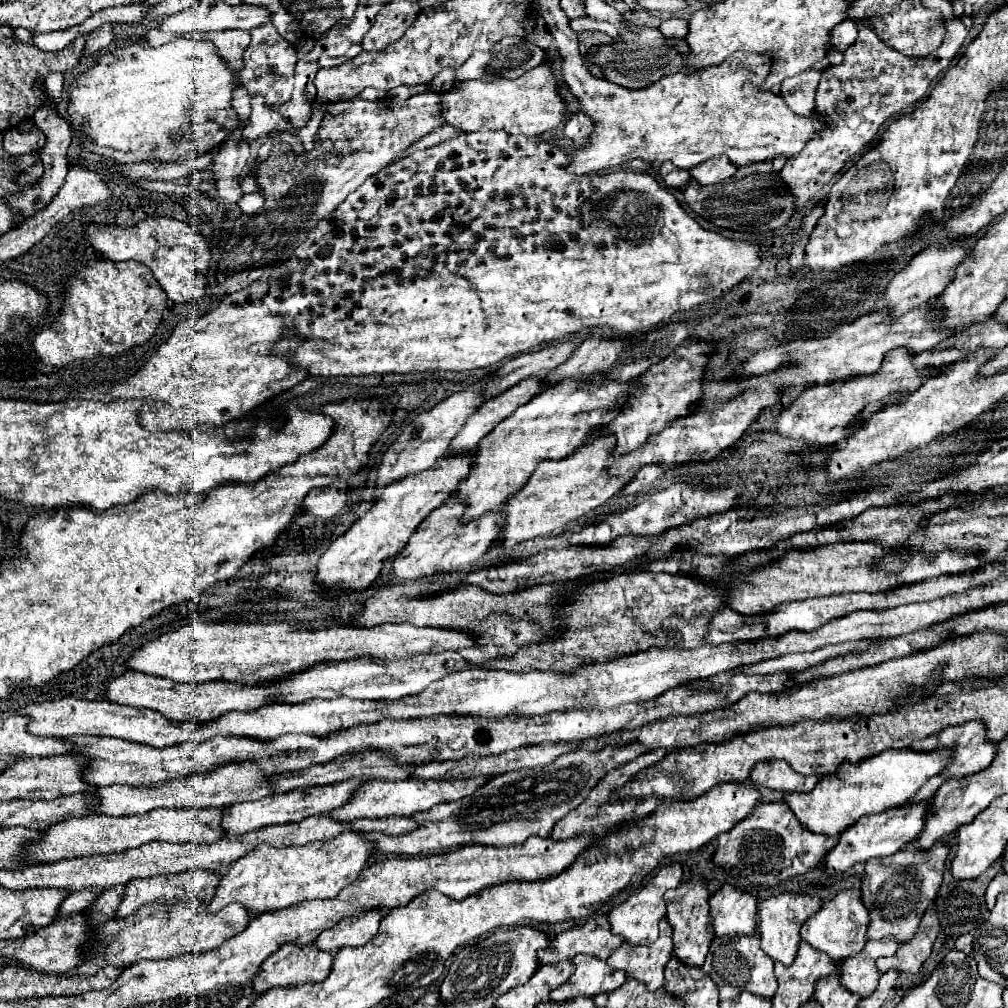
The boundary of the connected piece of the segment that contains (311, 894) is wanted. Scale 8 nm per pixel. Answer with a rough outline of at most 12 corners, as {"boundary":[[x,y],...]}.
{"boundary":[[361,832],[257,846],[229,866],[209,912],[253,916],[339,894],[373,852]]}

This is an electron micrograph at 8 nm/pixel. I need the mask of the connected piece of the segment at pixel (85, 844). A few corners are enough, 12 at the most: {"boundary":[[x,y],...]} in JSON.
{"boundary":[[223,810],[71,818],[27,846],[39,862],[145,842],[217,842]]}

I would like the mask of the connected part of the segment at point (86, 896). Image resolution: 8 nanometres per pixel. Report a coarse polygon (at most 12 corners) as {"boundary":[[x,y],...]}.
{"boundary":[[88,889],[71,893],[61,904],[57,920],[83,912],[99,896]]}

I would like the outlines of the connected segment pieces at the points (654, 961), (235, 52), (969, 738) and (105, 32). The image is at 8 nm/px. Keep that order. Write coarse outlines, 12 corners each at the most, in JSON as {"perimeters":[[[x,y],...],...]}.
{"perimeters":[[[659,922],[659,940],[613,950],[607,964],[645,982],[663,986],[673,956],[671,926]],[[225,30],[213,36],[229,70],[241,70],[249,32]],[[983,722],[949,726],[913,742],[929,752],[953,746],[953,766],[933,776],[909,802],[933,798],[949,778],[977,774],[997,756]],[[101,24],[85,42],[89,54],[105,50],[115,40],[113,26]]]}

